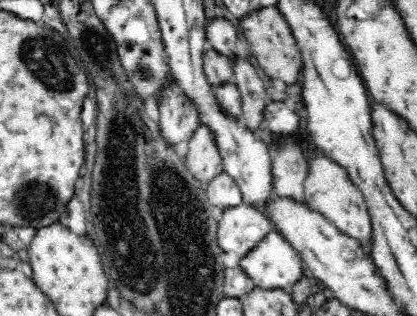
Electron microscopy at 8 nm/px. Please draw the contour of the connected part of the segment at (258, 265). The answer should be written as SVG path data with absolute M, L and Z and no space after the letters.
M276 231L268 233L239 261L255 286L289 290L304 276L298 252Z

